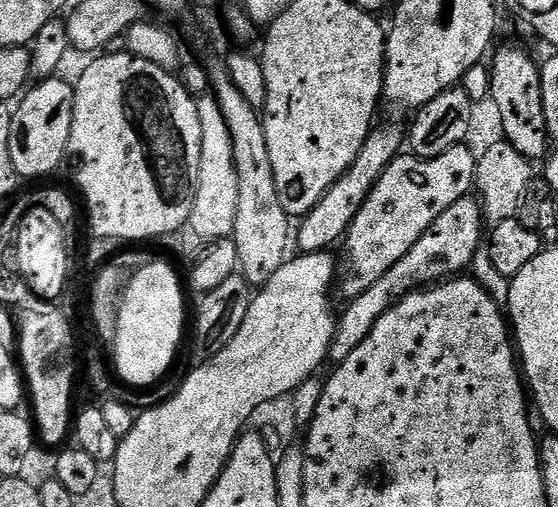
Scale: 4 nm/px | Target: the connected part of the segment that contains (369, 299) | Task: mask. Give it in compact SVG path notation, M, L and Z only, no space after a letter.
M467 195L458 202L454 202L454 206L450 206L450 210L445 210L435 220L434 226L430 226L430 230L426 230L426 234L422 234L422 238L418 238L418 242L414 242L414 246L410 246L408 253L398 262L394 262L394 266L390 266L390 270L386 270L386 274L382 274L382 278L378 278L378 282L374 282L374 286L370 286L370 290L366 290L361 296L357 296L355 300L351 301L347 305L348 309L341 316L339 313L336 333L328 351L328 360L333 365L338 365L346 359L360 345L362 338L366 338L370 334L370 330L374 330L376 320L382 318L382 314L386 310L390 310L396 301L408 295L409 292L419 289L421 286L435 286L449 278L456 278L467 273L472 267L475 252L481 248L482 241L485 239L486 228L484 232L484 226L486 227L486 219L479 199Z

